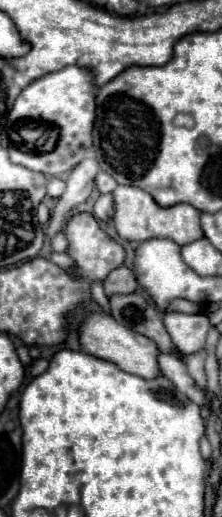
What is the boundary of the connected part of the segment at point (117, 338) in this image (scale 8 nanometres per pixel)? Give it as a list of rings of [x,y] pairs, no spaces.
[[[102,310],[90,312],[80,322],[78,334],[80,334],[80,346],[86,354],[92,354],[96,358],[114,362],[122,370],[126,370],[130,374],[136,374],[136,376],[142,376],[142,378],[156,378],[160,374],[160,370],[156,366],[156,354],[160,352],[158,346],[150,338],[144,338],[142,334],[136,334],[134,330],[128,330],[126,326],[120,326],[112,318],[112,314],[106,314]]]

